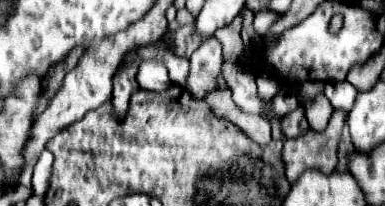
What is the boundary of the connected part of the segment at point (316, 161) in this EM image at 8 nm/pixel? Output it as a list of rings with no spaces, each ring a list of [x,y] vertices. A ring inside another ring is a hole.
[[[335,111],[329,119],[329,125],[323,133],[307,131],[295,139],[283,143],[283,163],[285,177],[289,183],[295,183],[299,175],[311,167],[321,169],[323,173],[333,173],[337,167],[337,143],[341,137],[345,113]]]

